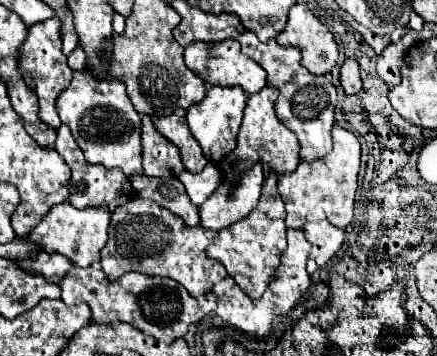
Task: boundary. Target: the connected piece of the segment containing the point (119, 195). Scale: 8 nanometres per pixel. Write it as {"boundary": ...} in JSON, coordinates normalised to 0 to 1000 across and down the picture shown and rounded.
{"boundary":[[[140,351],[130,362],[130,396],[126,396],[126,424],[149,447],[149,458],[162,475],[162,514],[158,514],[158,570],[176,587],[195,587],[195,581],[227,581],[227,576],[245,576],[249,593],[259,598],[272,576],[300,565],[300,553],[309,553],[309,537],[300,525],[300,508],[291,503],[291,492],[272,475],[240,475],[227,463],[208,463],[190,447],[190,430],[181,424],[181,407],[172,402],[162,368],[153,351]]]}

